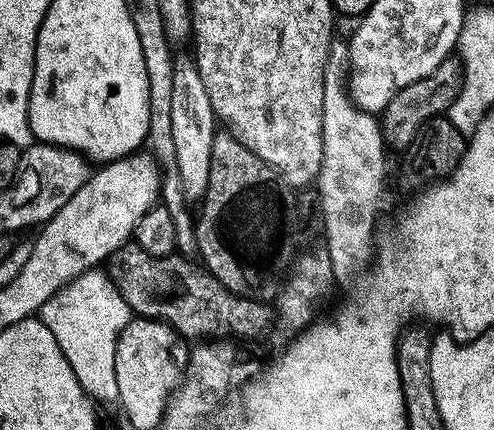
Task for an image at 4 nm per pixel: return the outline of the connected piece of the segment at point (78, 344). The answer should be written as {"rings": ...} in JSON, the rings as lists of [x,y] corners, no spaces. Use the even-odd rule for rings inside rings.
{"rings":[[[89,270],[83,276],[74,278],[47,300],[40,308],[38,319],[48,327],[80,385],[93,401],[115,401],[118,397],[116,347],[130,319],[130,309],[111,276],[100,270]]]}

